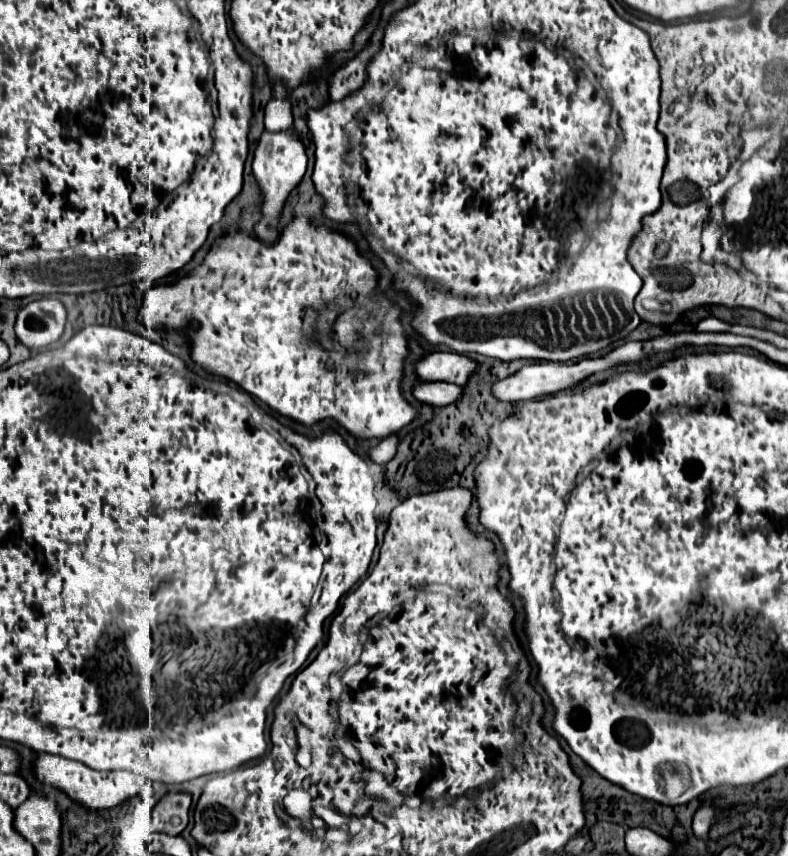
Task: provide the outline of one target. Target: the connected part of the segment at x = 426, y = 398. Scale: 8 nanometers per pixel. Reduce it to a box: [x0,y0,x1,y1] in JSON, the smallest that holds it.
[412,382,462,406]

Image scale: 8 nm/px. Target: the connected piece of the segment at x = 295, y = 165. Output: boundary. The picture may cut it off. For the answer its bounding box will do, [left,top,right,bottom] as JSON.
[252,128,306,242]

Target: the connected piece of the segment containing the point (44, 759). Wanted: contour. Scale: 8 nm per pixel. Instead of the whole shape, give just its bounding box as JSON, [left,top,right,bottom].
[36,754,142,810]

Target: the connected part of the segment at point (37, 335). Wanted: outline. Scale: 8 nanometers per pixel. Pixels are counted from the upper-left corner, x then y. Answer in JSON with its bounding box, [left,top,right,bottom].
[16,298,66,350]

